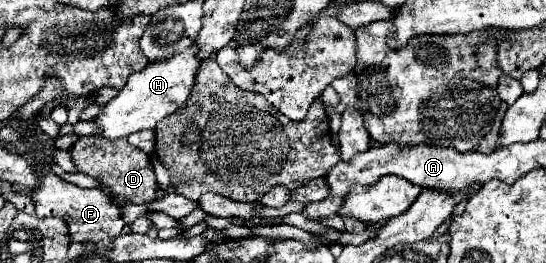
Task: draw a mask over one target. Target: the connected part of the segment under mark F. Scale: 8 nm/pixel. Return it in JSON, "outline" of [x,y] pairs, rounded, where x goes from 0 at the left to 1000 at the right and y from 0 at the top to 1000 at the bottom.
{"outline":[[[95,654],[77,662],[77,707],[70,707],[70,722],[59,722],[55,745],[66,776],[70,829],[106,821],[125,844],[132,920],[165,920],[165,913],[179,920],[179,913],[198,913],[216,890],[242,882],[242,867],[220,821],[220,783],[212,783],[198,738],[190,738],[187,722],[158,722],[158,715],[136,707],[136,700],[106,677]]]}

